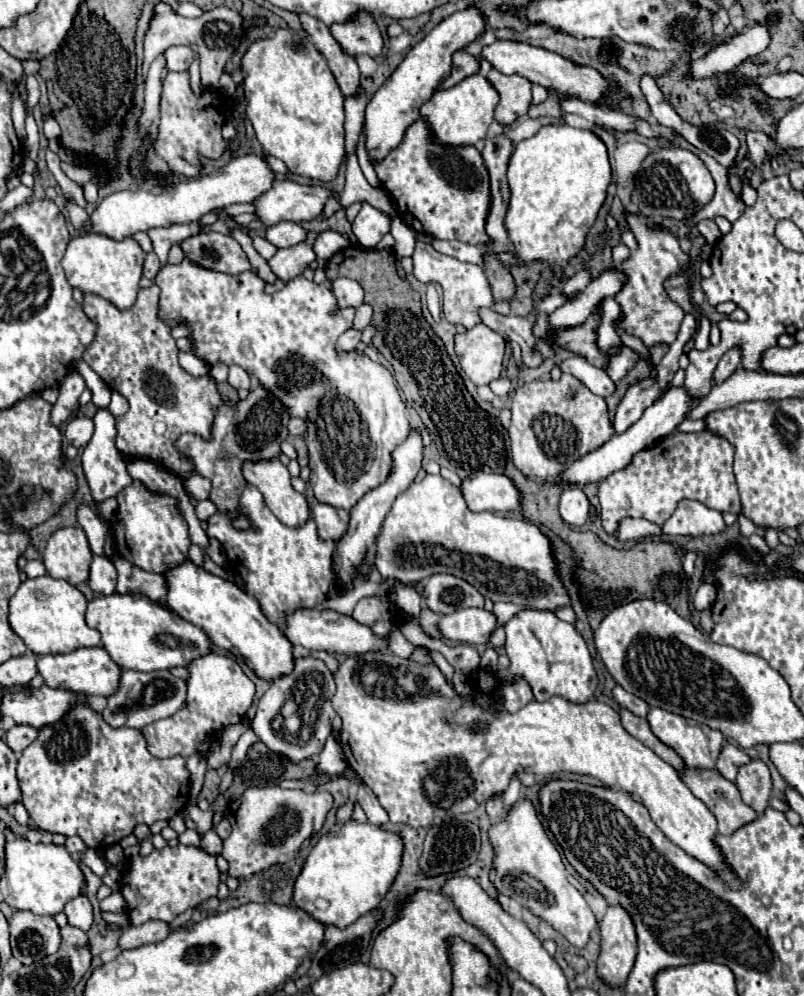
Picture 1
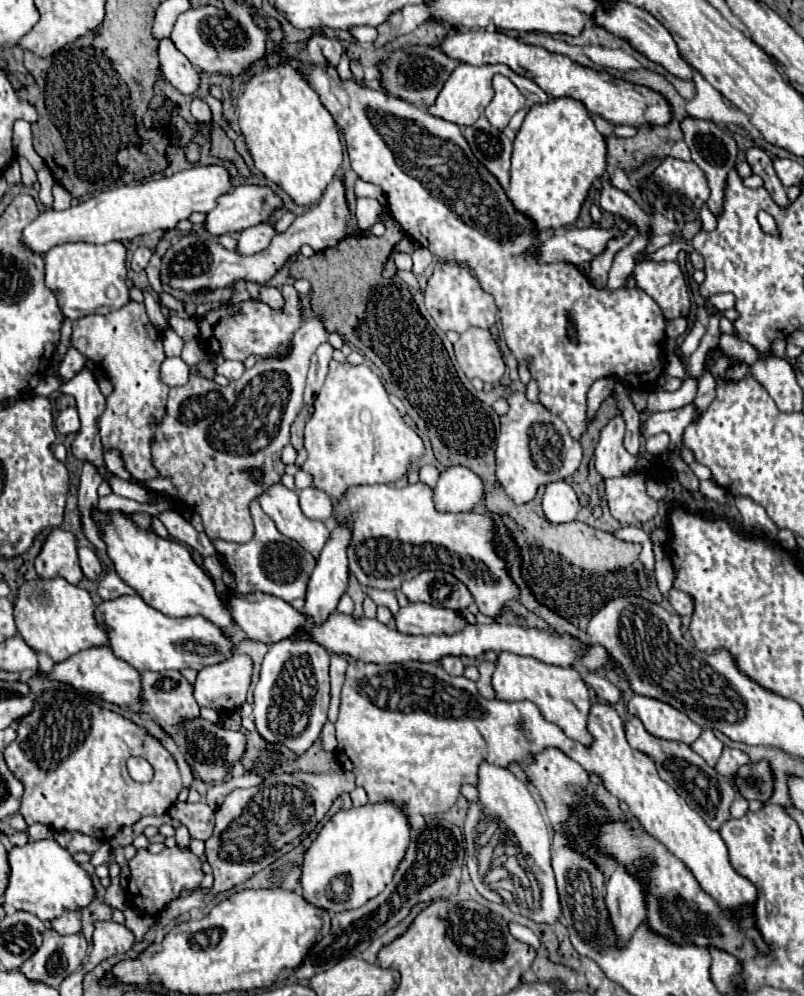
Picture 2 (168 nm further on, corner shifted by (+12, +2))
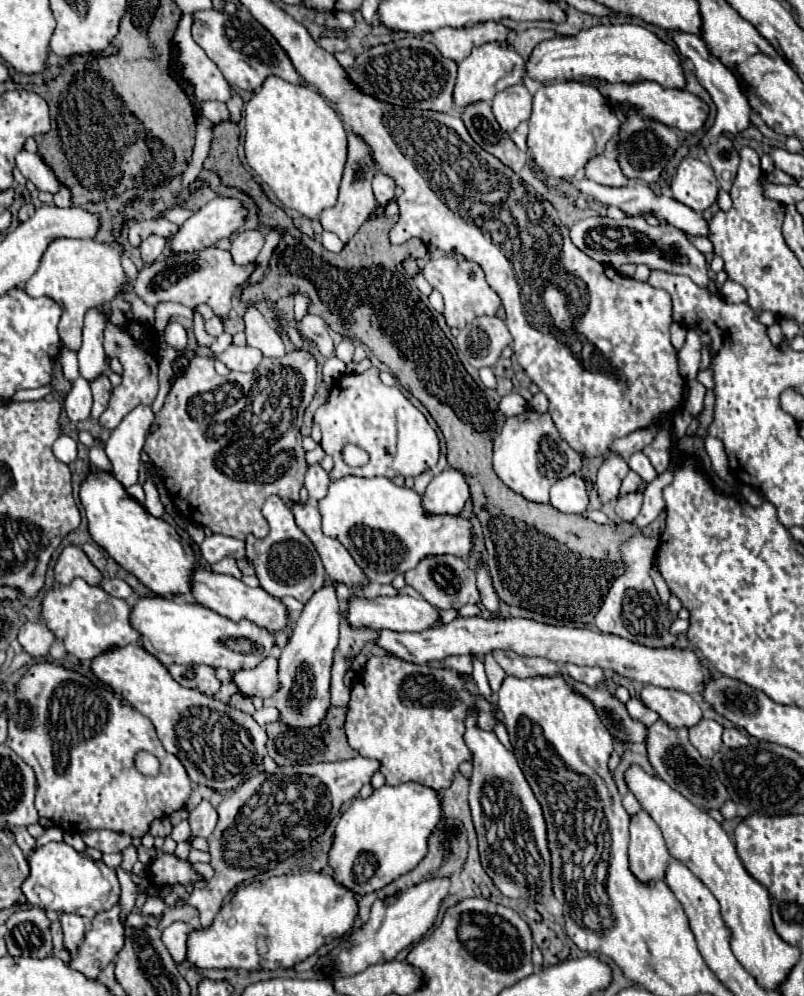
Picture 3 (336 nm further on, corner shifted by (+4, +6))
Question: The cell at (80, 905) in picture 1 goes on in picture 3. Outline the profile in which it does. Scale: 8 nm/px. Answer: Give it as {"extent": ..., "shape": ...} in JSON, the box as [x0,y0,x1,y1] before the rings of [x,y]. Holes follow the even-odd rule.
{"extent":[60,914,84,950],"shape":[[[60,914],[60,924],[64,932],[64,946],[68,950],[76,950],[84,940],[84,920],[76,914]]]}

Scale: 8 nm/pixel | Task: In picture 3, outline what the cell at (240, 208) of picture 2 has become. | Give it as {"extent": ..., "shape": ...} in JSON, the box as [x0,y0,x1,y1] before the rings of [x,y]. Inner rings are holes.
{"extent":[170,198,246,254],"shape":[[[214,198],[206,206],[202,206],[198,212],[194,212],[178,228],[178,232],[172,236],[170,250],[172,250],[172,254],[182,254],[182,252],[196,252],[196,250],[204,250],[208,246],[214,246],[220,238],[232,236],[244,224],[244,218],[246,218],[246,210],[240,206],[238,200],[234,200],[234,198]]]}

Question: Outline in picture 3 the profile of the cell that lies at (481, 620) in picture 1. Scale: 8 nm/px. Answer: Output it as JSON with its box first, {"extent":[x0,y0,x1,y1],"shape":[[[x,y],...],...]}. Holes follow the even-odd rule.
{"extent":[346,594,440,632],"shape":[[[352,594],[346,600],[346,620],[352,628],[370,628],[374,632],[380,630],[392,630],[392,632],[422,632],[426,628],[432,628],[440,622],[438,610],[426,602],[424,598],[412,598],[412,596],[376,596],[376,598],[360,598]]]}

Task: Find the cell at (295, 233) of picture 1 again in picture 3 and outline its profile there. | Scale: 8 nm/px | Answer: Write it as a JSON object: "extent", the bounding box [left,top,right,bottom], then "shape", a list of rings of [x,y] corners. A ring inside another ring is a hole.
{"extent":[230,230,264,266],"shape":[[[246,230],[246,232],[240,232],[234,240],[232,240],[232,246],[230,246],[230,254],[232,254],[232,260],[238,264],[238,266],[244,266],[248,262],[254,262],[258,252],[262,250],[262,244],[264,244],[264,234],[260,230]]]}

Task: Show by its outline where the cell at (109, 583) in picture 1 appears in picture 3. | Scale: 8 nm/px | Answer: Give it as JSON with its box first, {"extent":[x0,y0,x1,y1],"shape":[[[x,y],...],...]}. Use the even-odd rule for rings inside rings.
{"extent":[82,544,106,570],"shape":[[[84,544],[82,550],[86,552],[86,556],[90,558],[90,562],[92,562],[98,570],[104,570],[104,566],[106,566],[106,558],[104,558],[104,554],[102,554],[102,550],[100,550],[98,546],[94,546],[94,544]]]}

